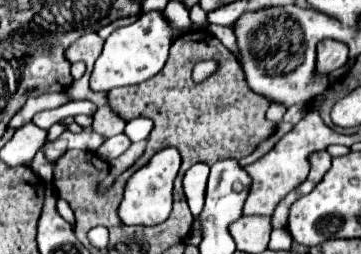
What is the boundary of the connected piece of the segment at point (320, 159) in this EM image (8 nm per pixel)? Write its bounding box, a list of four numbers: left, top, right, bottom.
[301,152,331,196]

